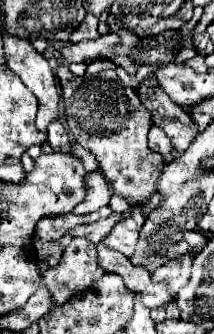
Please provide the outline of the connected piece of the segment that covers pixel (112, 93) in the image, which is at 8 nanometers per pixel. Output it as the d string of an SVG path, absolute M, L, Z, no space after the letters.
M60 64L56 76L62 86L64 120L74 140L96 156L100 172L110 182L114 194L136 206L148 204L166 160L148 150L146 134L152 118L136 92L130 86L122 86L114 70L104 70L96 76L74 76L66 64Z

